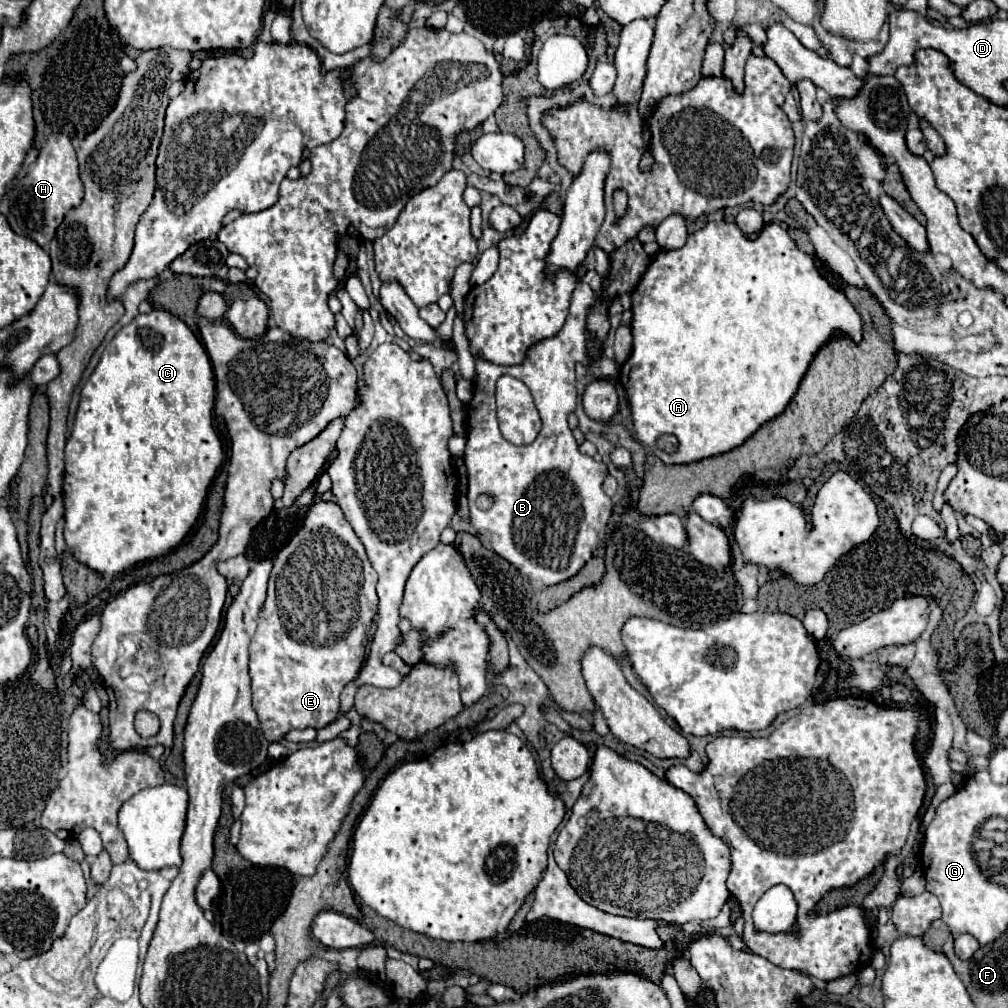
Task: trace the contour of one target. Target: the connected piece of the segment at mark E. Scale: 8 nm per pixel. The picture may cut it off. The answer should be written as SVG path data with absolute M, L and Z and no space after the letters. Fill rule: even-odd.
M314 501L308 509L308 515L302 523L302 527L298 529L298 533L288 541L286 547L282 547L282 551L278 553L274 567L272 567L272 575L268 581L268 597L266 603L258 615L258 629L254 633L254 639L250 643L250 671L252 671L252 703L254 703L254 711L258 715L260 727L262 731L266 731L266 739L270 743L274 741L284 741L286 733L290 733L292 729L306 729L306 727L314 727L314 729L322 729L328 723L332 723L338 713L340 713L340 693L342 689L358 675L360 667L362 667L362 657L368 645L368 629L372 625L372 619L376 617L378 611L378 597L376 597L376 583L378 583L378 575L372 569L364 545L360 543L360 539L356 537L356 533L352 531L350 523L346 521L342 509L332 503L332 501Z

